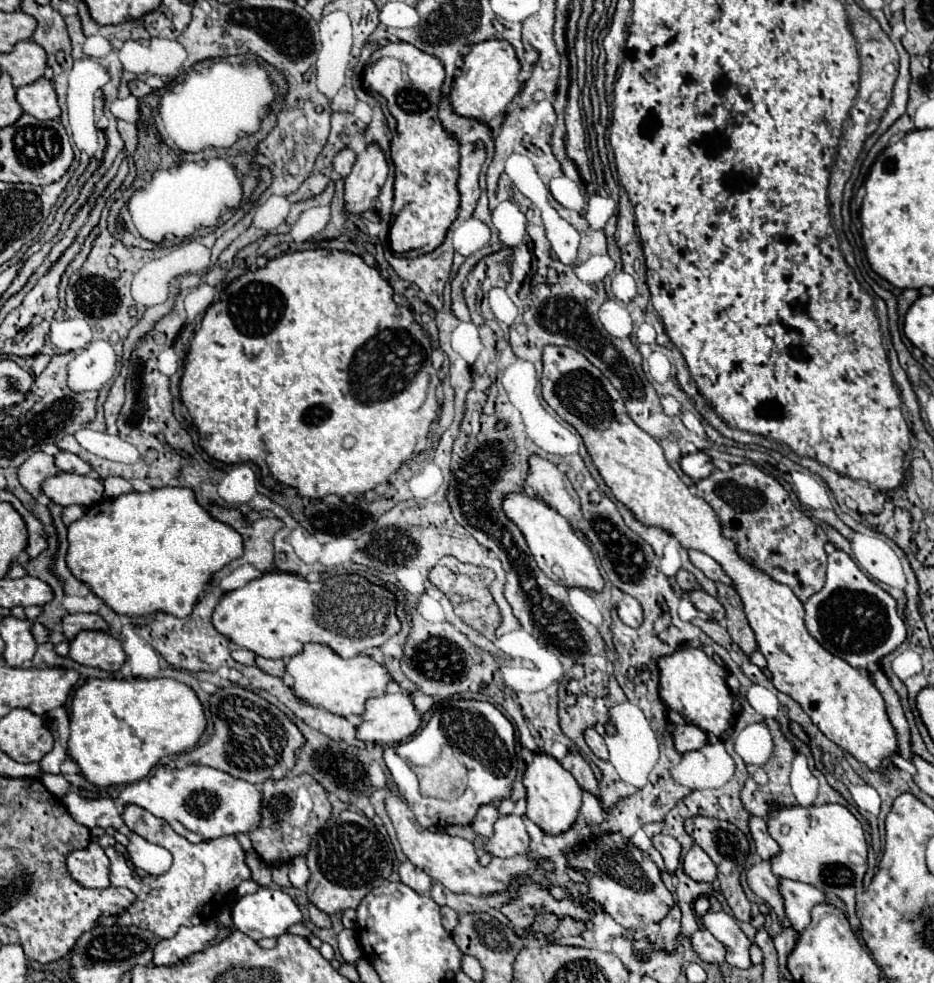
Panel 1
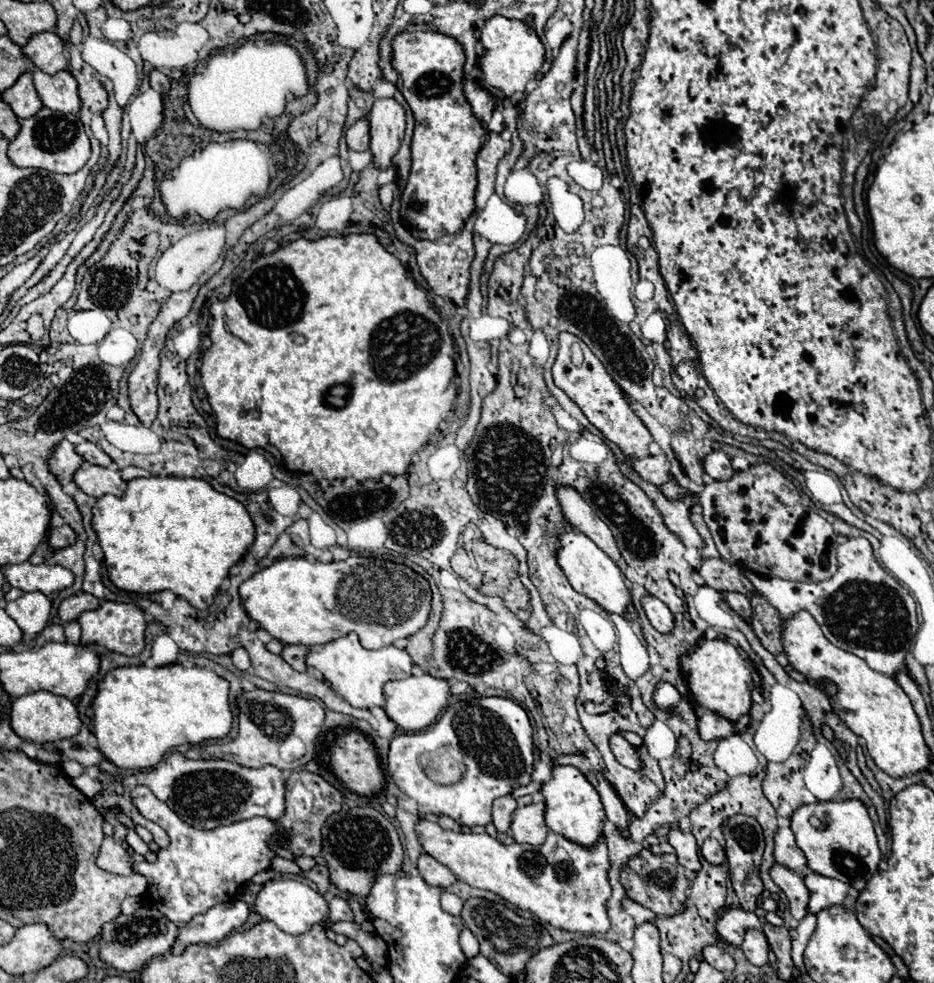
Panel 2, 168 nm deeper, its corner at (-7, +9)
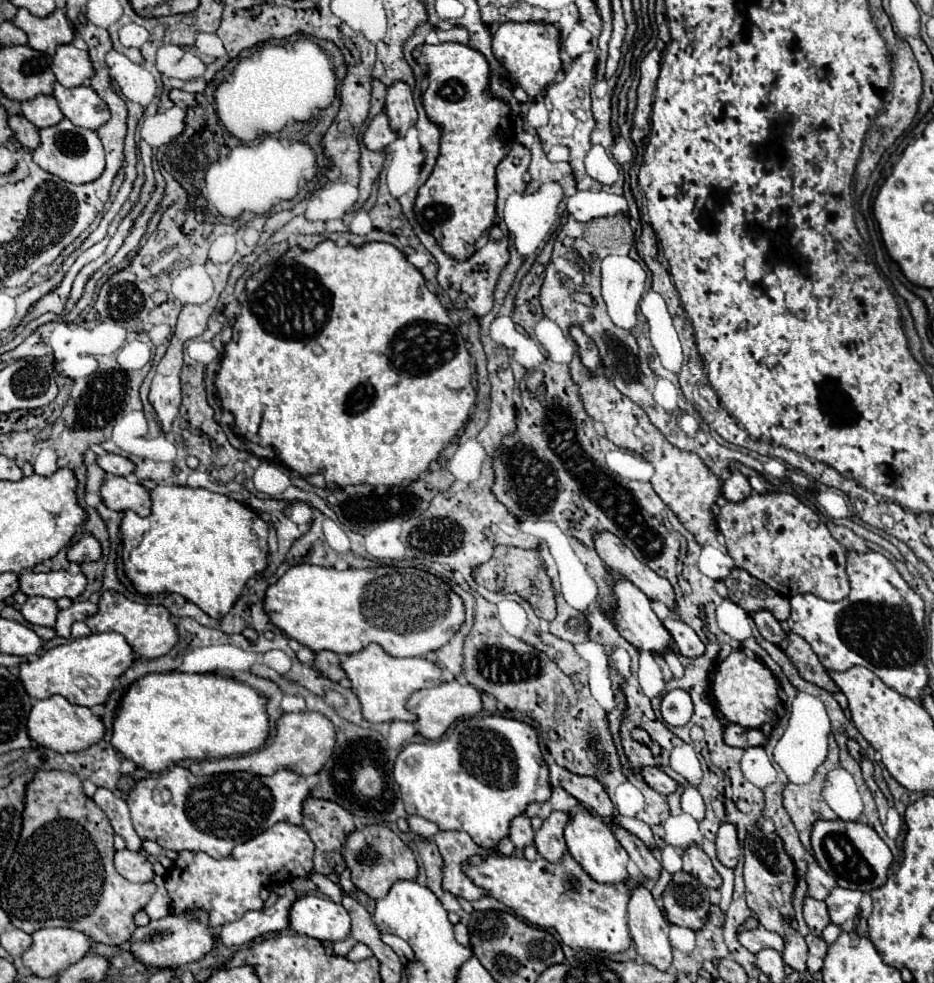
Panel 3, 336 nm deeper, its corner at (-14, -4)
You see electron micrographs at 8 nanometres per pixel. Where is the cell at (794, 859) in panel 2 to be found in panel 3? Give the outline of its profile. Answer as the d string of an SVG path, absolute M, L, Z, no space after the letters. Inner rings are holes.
M814 859L810 861L808 875L806 875L806 883L808 883L810 895L812 895L814 899L826 899L828 893L836 887L836 879L834 879L832 875L824 873Z

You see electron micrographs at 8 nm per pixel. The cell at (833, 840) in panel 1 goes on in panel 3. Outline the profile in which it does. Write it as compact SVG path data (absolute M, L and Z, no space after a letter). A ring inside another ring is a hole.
M816 821L812 827L812 849L818 865L830 873L836 883L844 889L872 891L886 883L886 875L892 863L892 853L888 845L878 837L878 833L858 821Z

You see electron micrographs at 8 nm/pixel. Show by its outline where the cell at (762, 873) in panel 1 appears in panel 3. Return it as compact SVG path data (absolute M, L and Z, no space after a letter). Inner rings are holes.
M806 897L806 901L804 901L804 919L812 933L822 933L824 927L828 927L832 923L824 901L818 901L812 897Z

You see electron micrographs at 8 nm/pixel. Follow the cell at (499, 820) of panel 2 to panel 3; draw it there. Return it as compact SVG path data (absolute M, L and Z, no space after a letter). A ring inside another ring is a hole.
M520 815L512 821L512 827L510 827L510 841L518 847L518 849L524 849L528 845L534 845L534 831L530 827L530 819L526 815Z

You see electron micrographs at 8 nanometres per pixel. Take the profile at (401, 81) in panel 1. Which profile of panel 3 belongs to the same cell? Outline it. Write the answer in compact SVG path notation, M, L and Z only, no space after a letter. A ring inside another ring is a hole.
M420 45L414 49L414 59L430 69L430 85L422 97L424 109L442 127L440 157L430 179L418 191L414 213L446 255L466 261L474 253L474 243L496 219L496 165L514 145L510 105L490 93L488 61L468 45Z

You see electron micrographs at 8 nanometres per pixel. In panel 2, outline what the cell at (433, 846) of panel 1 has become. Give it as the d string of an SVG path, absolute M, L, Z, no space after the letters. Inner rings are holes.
M419 818L415 822L415 828L423 850L437 862L445 864L457 880L473 888L495 892L513 906L529 910L537 918L563 930L585 934L609 930L605 902L611 896L611 886L607 882L609 860L603 836L597 848L581 848L581 844L573 844L571 840L565 840L565 836L555 832L551 832L541 846L515 842L503 846L489 834L453 832L425 818Z

